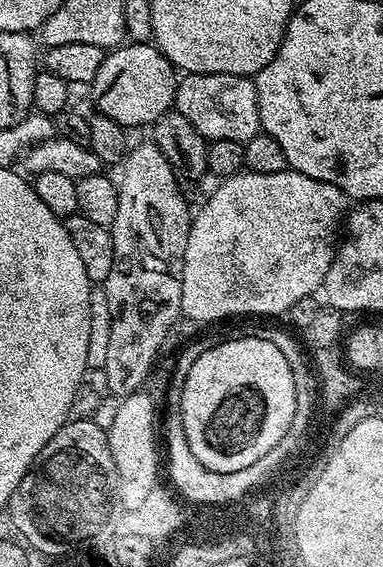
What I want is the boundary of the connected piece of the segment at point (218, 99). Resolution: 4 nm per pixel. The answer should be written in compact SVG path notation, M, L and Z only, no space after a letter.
M187 73L176 87L173 108L184 115L207 142L232 139L244 143L262 128L254 82L240 75Z

